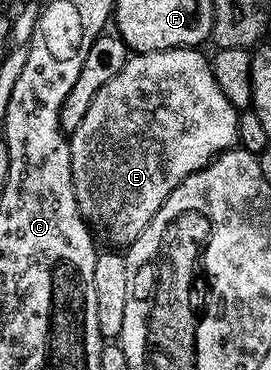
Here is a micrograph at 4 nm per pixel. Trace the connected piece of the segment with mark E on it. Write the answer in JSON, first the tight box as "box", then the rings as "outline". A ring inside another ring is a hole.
{"box":[70,48,240,245],"outline":[[[170,48],[160,52],[140,52],[128,55],[125,66],[121,66],[121,70],[117,70],[117,75],[109,78],[109,82],[105,82],[105,86],[101,86],[101,90],[97,90],[93,102],[89,102],[89,110],[85,110],[85,118],[81,118],[81,126],[77,126],[77,130],[70,133],[73,190],[77,194],[77,206],[81,210],[83,219],[87,221],[87,227],[98,235],[100,232],[111,243],[108,245],[131,245],[139,237],[141,230],[145,230],[145,226],[149,226],[149,222],[153,222],[153,218],[157,214],[157,210],[161,210],[165,198],[169,198],[169,194],[182,180],[189,178],[189,174],[204,168],[216,156],[220,156],[221,153],[238,145],[237,122],[240,109],[232,106],[229,98],[225,98],[225,94],[221,94],[221,86],[217,86],[217,78],[213,76],[210,59],[206,55],[203,57],[201,53],[199,48]]]}

